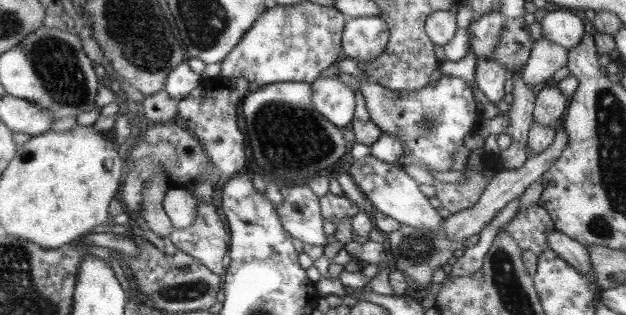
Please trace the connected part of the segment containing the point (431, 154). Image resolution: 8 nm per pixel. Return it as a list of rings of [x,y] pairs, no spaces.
[[[443,75],[438,83],[415,92],[395,92],[376,81],[356,85],[367,100],[371,120],[405,145],[406,159],[420,163],[427,170],[450,171],[452,157],[464,145],[464,137],[481,121],[474,93],[464,79]]]

